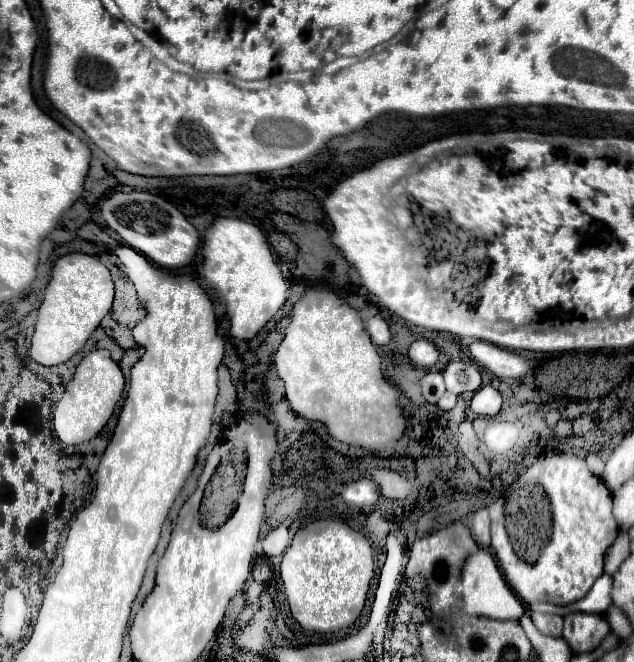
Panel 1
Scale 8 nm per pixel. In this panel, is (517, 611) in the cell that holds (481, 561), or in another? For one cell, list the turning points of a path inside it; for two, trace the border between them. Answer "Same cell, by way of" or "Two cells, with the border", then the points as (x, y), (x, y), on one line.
Same cell, by way of (497, 586)

